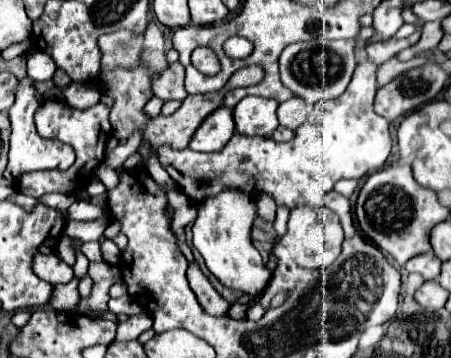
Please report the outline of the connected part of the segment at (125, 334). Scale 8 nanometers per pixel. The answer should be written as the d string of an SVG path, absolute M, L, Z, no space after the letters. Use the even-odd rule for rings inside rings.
M140 314L140 316L130 316L126 322L118 324L118 334L116 340L128 342L128 340L136 340L144 330L152 328L152 318L150 314Z

